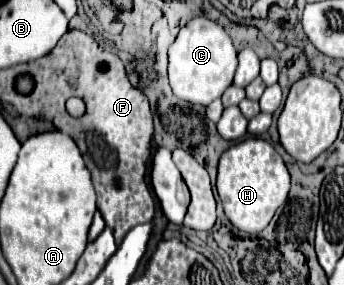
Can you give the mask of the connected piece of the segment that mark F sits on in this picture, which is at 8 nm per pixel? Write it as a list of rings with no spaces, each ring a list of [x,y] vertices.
[[[103,68],[95,72],[95,84],[91,84],[83,96],[87,96],[87,100],[83,100],[87,106],[85,114],[81,118],[63,114],[63,118],[57,118],[55,126],[67,132],[79,146],[97,190],[97,208],[119,244],[129,228],[151,222],[155,212],[155,200],[145,182],[147,158],[151,154],[153,116],[147,98],[139,90],[131,84],[115,84],[115,72],[103,76]]]

